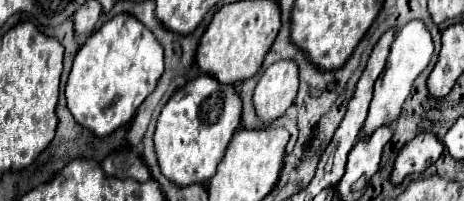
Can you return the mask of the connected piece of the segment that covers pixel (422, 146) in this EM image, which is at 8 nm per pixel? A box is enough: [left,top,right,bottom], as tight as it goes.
[390,133,444,185]

